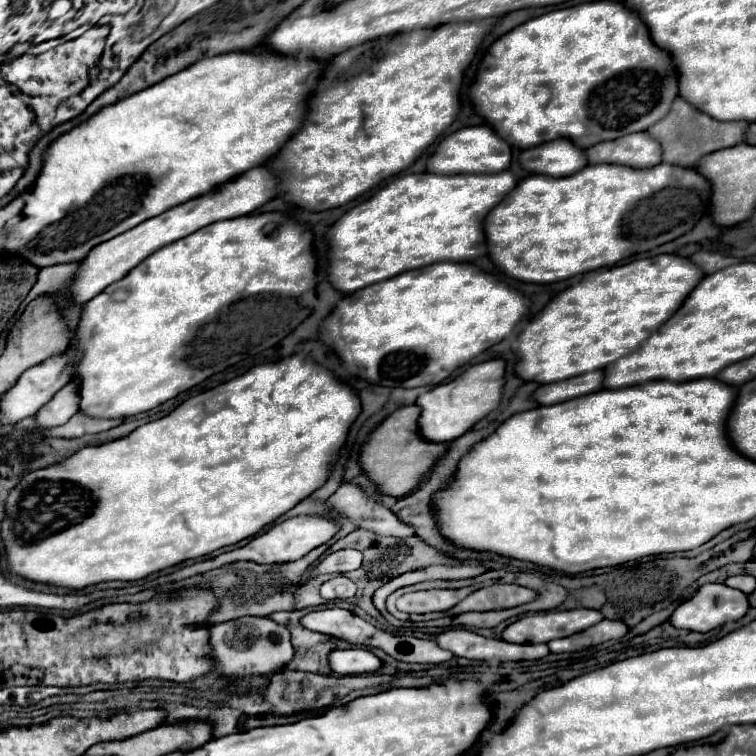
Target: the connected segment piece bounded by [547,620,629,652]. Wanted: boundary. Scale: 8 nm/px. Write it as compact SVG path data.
M603 620L579 634L561 638L561 640L551 640L547 646L551 652L577 652L589 646L597 646L601 642L607 640L617 640L621 636L627 634L627 626L623 626L623 622L615 622L615 620Z

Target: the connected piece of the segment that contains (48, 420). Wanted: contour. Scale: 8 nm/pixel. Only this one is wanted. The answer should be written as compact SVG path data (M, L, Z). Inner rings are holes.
M69 382L67 386L63 386L63 390L59 390L47 404L43 404L37 410L35 422L37 422L37 428L49 430L49 428L65 424L77 412L79 412L77 384Z

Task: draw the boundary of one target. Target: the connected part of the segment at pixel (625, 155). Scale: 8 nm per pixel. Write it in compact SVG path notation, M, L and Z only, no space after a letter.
M627 134L611 142L599 142L585 150L589 164L619 164L629 168L651 168L661 162L661 148L649 134Z

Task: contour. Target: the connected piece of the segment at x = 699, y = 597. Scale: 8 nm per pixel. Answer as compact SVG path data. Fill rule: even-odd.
M703 584L689 600L681 602L671 614L675 628L709 632L747 614L749 600L741 590L725 584Z

